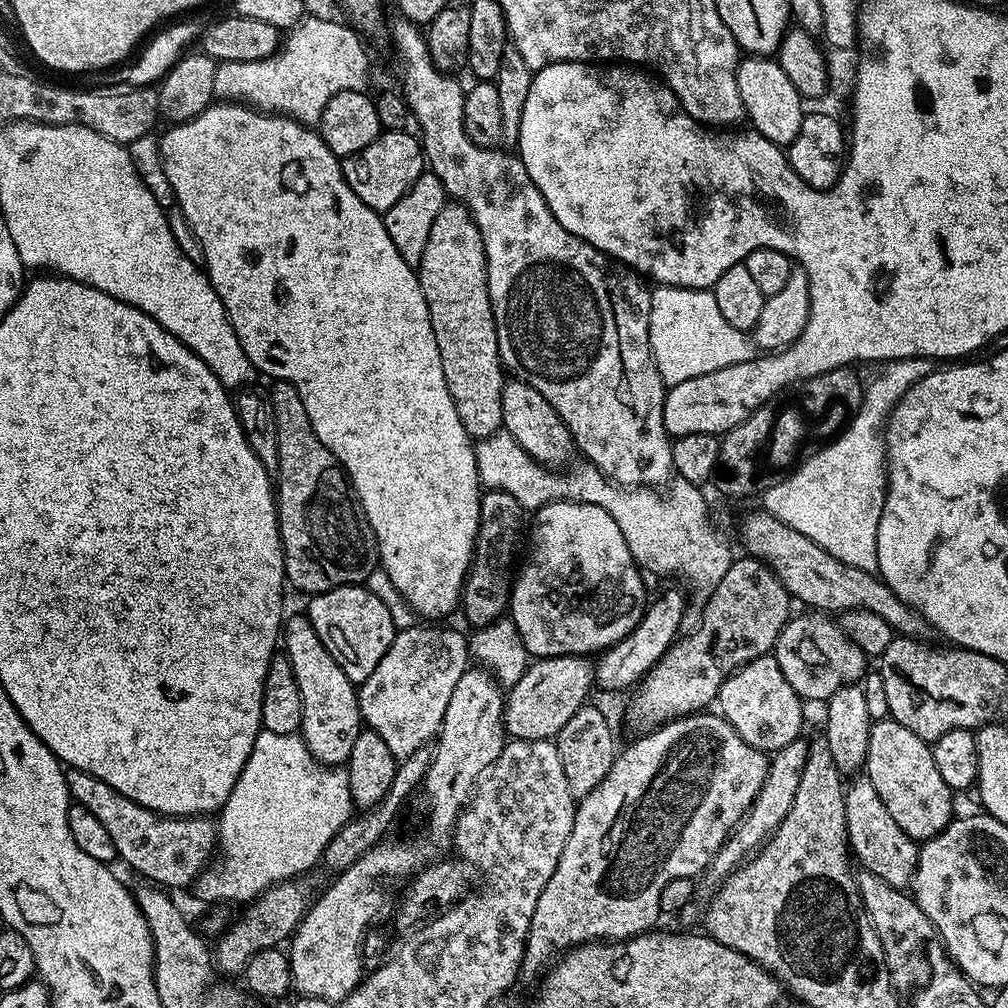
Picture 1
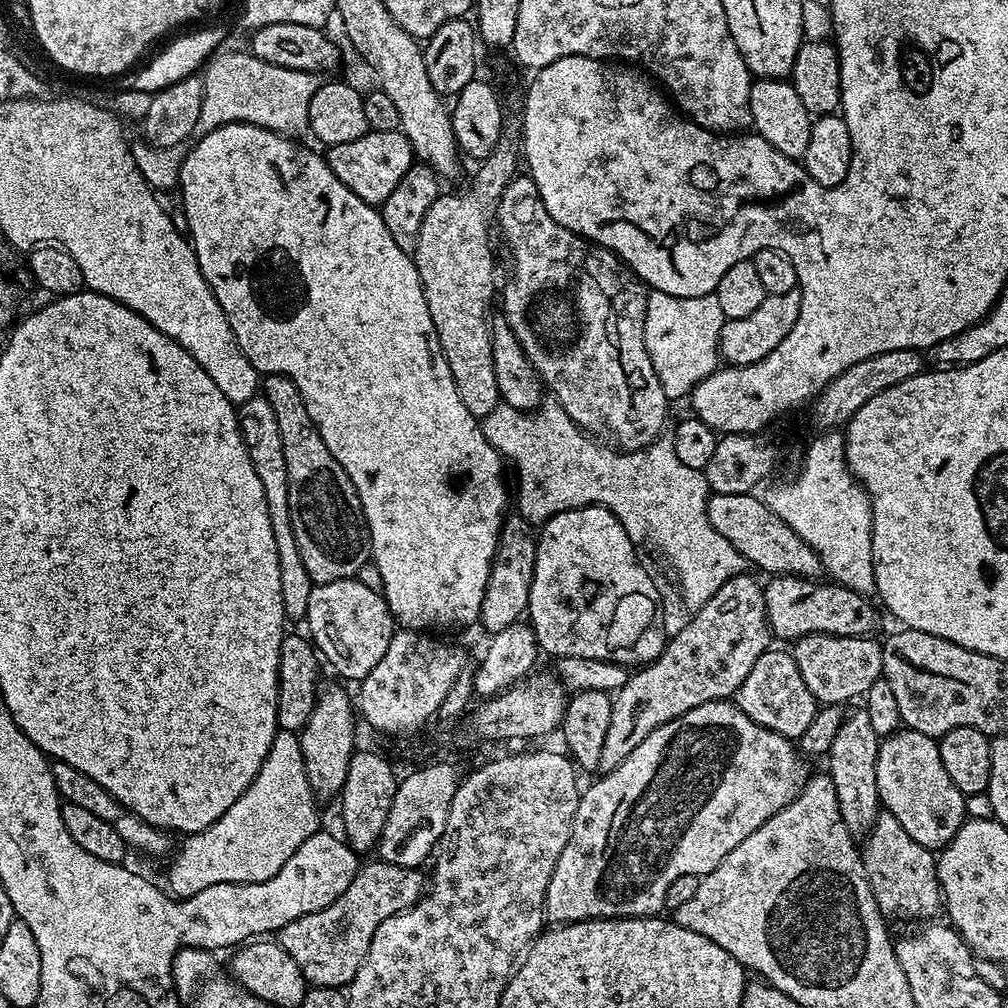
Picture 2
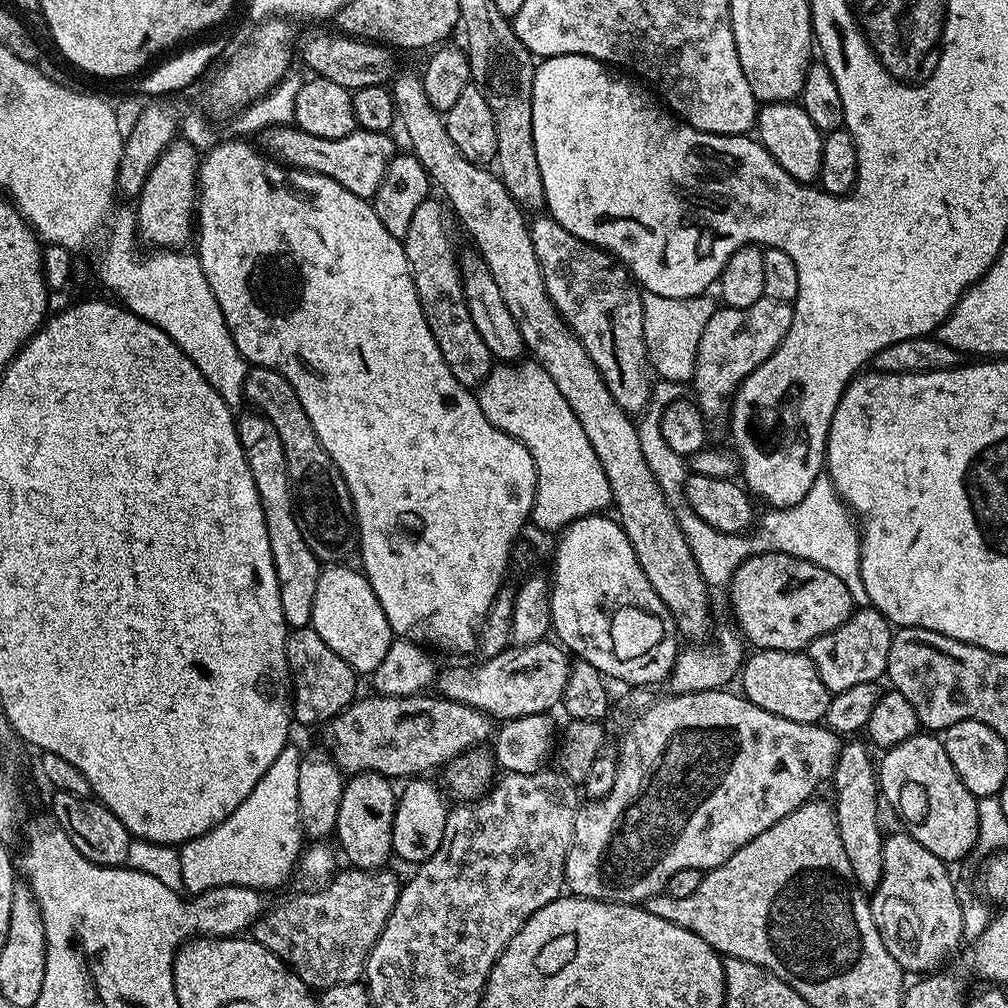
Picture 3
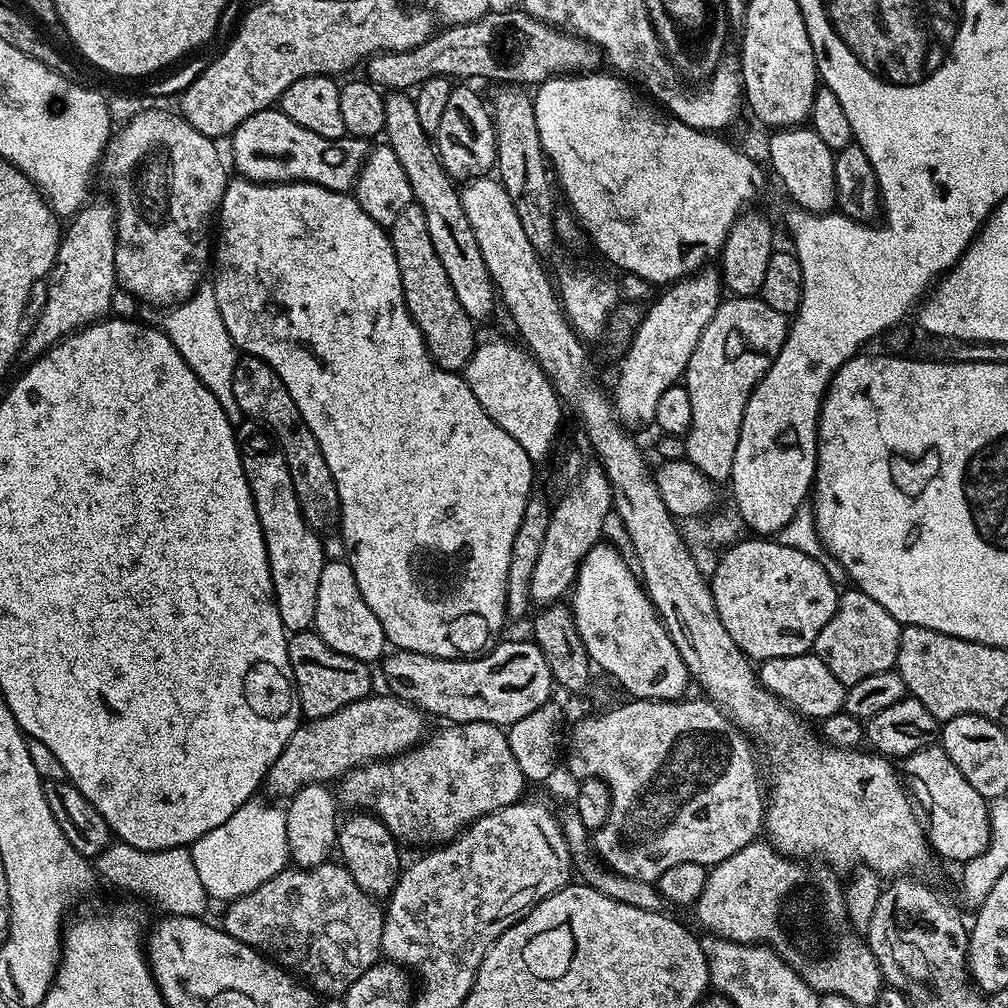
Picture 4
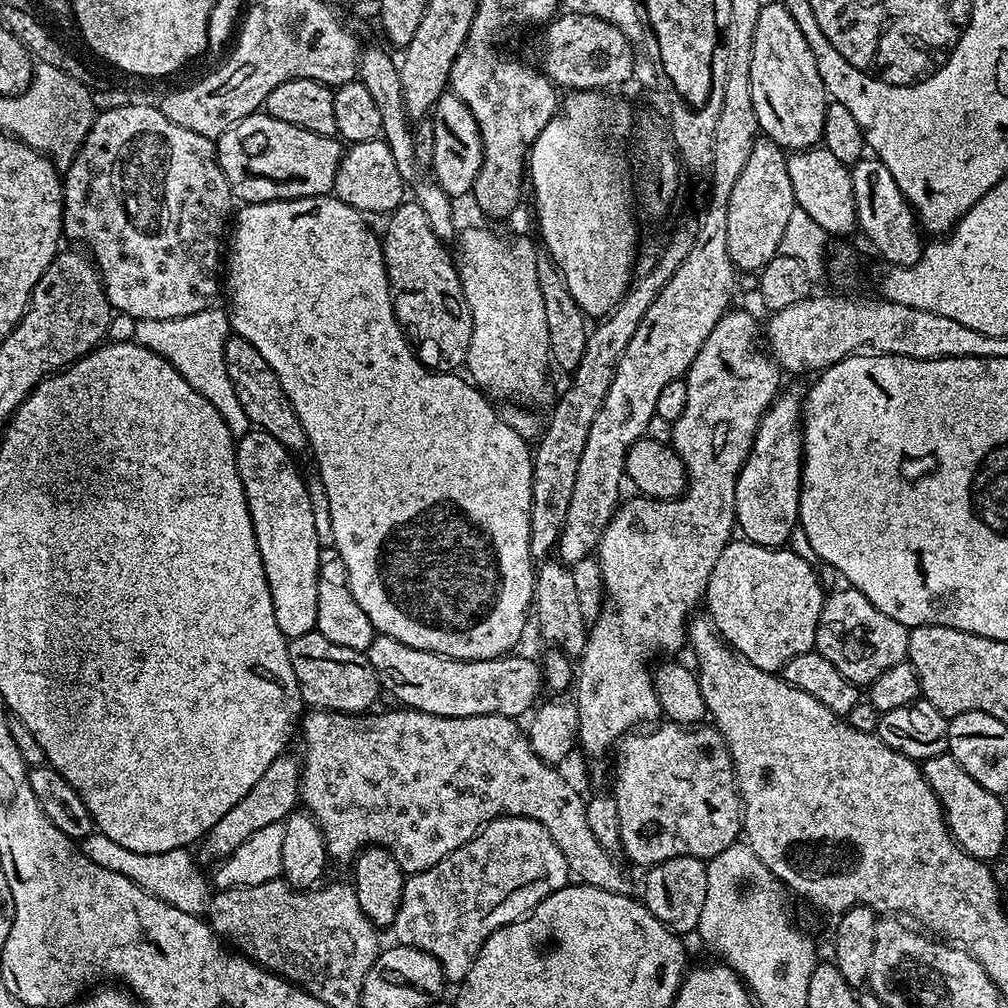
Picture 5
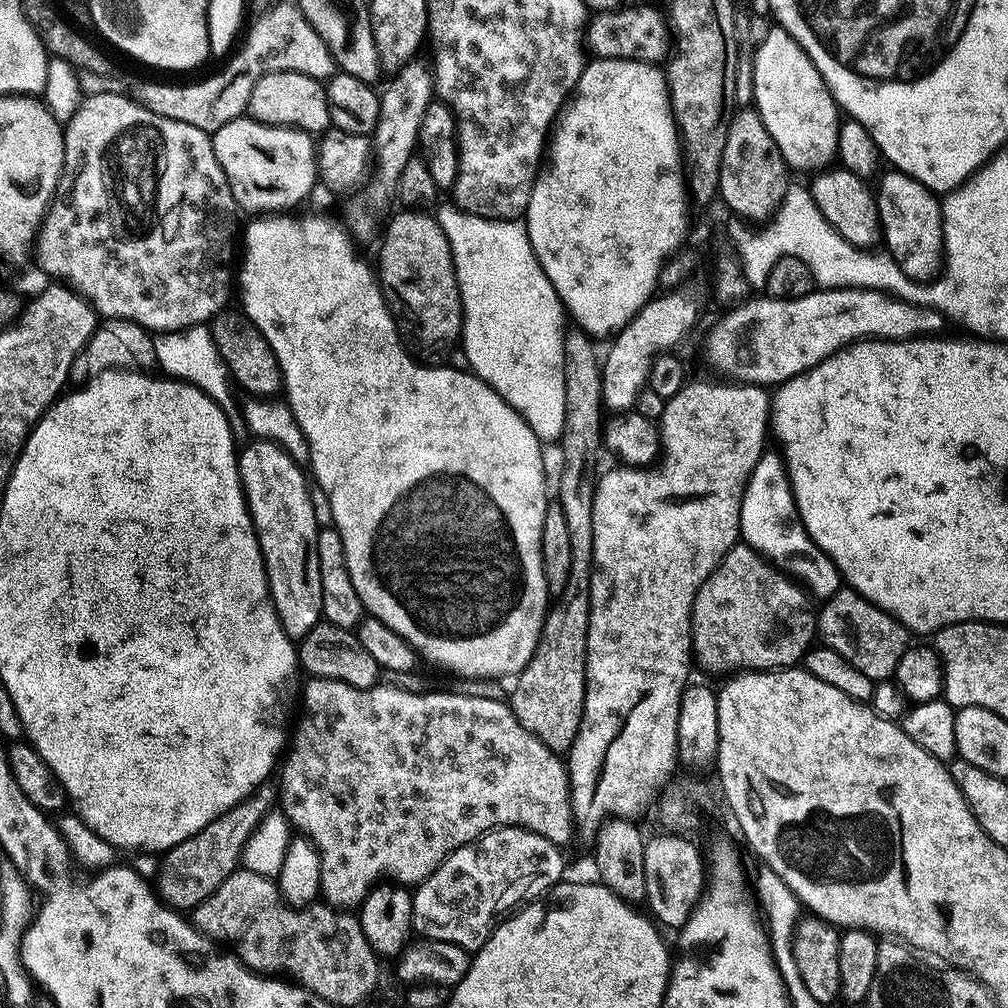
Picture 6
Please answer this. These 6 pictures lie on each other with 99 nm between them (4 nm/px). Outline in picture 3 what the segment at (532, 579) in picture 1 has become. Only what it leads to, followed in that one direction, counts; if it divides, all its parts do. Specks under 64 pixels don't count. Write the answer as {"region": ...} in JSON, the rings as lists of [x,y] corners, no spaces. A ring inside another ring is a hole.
{"region":[[[583,516],[581,520],[575,520],[559,533],[560,541],[556,544],[556,557],[552,560],[548,593],[552,615],[551,631],[554,636],[556,632],[555,639],[573,657],[590,662],[590,666],[594,666],[605,678],[613,676],[614,679],[628,684],[624,686],[663,685],[672,675],[672,667],[676,661],[676,621],[662,602],[662,598],[654,594],[650,578],[642,574],[642,566],[638,566],[638,558],[634,554],[630,538],[626,538],[623,528],[609,516]]]}

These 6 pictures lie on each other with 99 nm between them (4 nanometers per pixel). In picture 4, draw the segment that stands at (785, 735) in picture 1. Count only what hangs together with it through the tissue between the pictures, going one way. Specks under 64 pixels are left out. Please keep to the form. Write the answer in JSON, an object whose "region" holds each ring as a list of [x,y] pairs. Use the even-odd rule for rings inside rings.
{"region":[[[815,651],[765,660],[759,665],[758,675],[760,684],[767,692],[777,696],[801,717],[813,716],[817,722],[823,722],[843,709],[846,686],[838,678],[834,678],[830,666],[826,666],[826,662],[822,662]]]}

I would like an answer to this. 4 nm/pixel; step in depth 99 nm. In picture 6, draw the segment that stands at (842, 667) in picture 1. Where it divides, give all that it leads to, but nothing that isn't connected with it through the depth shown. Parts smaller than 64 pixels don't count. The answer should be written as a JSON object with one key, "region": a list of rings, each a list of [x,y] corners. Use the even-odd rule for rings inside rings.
{"region":[[[847,586],[829,596],[819,607],[816,627],[823,647],[846,658],[854,670],[866,674],[866,678],[873,682],[884,682],[895,677],[898,662],[910,647],[910,633],[903,624]]]}

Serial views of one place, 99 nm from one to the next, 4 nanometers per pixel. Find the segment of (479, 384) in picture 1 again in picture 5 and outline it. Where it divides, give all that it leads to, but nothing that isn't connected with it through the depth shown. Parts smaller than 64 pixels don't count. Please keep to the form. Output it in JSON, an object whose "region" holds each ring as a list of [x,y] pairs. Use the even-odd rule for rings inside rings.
{"region":[[[408,198],[405,199],[403,204],[393,210],[387,217],[388,225],[385,226],[384,232],[382,231],[382,243],[384,245],[384,265],[386,266],[386,274],[388,275],[388,290],[392,294],[392,309],[396,312],[396,321],[404,329],[414,351],[416,357],[419,358],[420,363],[425,368],[433,372],[450,372],[455,373],[456,368],[465,363],[468,359],[468,351],[470,350],[470,338],[472,337],[472,315],[470,314],[470,306],[466,302],[466,294],[462,290],[462,282],[460,281],[460,274],[458,271],[457,261],[447,252],[445,241],[439,240],[434,234],[434,230],[430,230],[430,221],[426,219],[426,213],[422,210],[422,206],[418,206],[415,200]]]}

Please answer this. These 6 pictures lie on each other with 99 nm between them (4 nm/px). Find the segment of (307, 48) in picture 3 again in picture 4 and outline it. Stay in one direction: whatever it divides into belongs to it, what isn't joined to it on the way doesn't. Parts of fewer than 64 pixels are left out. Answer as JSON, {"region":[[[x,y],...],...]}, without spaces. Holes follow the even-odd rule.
{"region":[[[523,9],[489,11],[473,23],[449,25],[422,46],[408,51],[376,53],[365,63],[366,78],[376,87],[409,91],[436,76],[458,80],[486,78],[498,84],[538,86],[553,76],[597,71],[602,54],[595,45],[536,20]]]}

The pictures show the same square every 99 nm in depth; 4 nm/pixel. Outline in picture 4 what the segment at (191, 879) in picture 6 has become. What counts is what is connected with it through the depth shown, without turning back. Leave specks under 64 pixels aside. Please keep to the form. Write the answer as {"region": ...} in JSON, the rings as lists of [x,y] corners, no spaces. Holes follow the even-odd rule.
{"region":[[[369,694],[358,702],[350,702],[350,706],[334,714],[301,723],[274,762],[274,766],[268,769],[267,795],[289,798],[311,784],[339,781],[354,768],[363,768],[365,764],[401,756],[425,739],[425,713],[399,696],[376,695]]]}

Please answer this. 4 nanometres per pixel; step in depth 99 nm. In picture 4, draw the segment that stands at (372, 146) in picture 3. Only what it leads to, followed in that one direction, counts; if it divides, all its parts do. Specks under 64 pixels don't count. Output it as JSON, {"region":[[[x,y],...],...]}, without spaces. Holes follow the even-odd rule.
{"region":[[[275,107],[250,114],[246,122],[233,130],[232,164],[239,175],[255,184],[317,184],[326,190],[351,193],[364,159],[370,151],[369,141],[345,134],[341,140],[320,137],[314,130],[294,122]]]}

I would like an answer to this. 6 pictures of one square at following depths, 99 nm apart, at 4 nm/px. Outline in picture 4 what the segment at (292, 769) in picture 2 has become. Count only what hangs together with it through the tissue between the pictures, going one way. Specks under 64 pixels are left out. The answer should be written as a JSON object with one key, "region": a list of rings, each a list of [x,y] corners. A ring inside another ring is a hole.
{"region":[[[253,798],[245,802],[233,816],[226,818],[222,826],[214,826],[210,834],[202,834],[190,845],[195,869],[198,870],[199,880],[205,887],[206,894],[213,901],[224,900],[231,902],[239,896],[250,894],[262,886],[262,882],[270,882],[274,874],[283,872],[289,867],[288,840],[286,836],[286,812],[283,807],[275,808],[267,799]]]}

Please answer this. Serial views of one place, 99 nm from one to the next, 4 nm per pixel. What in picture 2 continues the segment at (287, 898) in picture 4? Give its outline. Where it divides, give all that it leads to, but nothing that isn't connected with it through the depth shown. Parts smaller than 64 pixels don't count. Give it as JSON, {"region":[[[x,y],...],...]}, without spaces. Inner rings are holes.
{"region":[[[379,858],[361,863],[354,882],[326,910],[294,918],[281,928],[278,943],[302,970],[305,981],[314,988],[339,988],[351,984],[358,966],[370,950],[374,930],[394,914],[411,908],[426,891],[426,876],[419,867],[407,868]]]}

